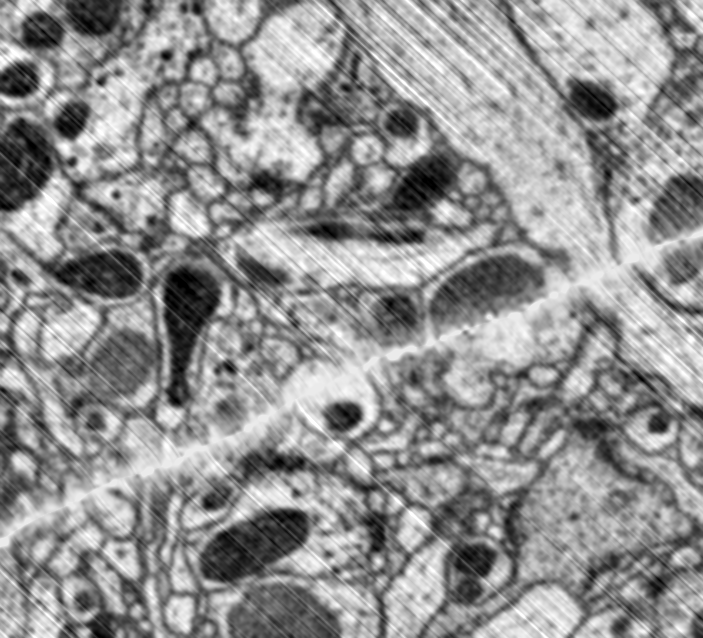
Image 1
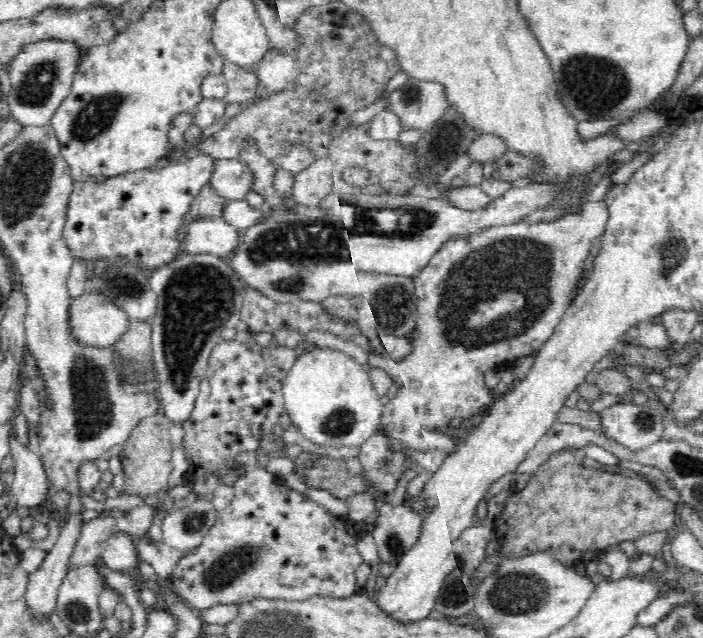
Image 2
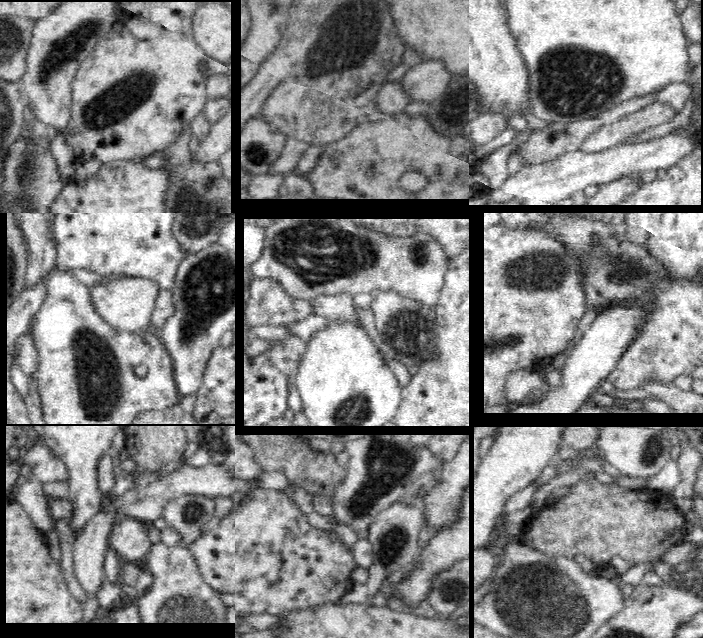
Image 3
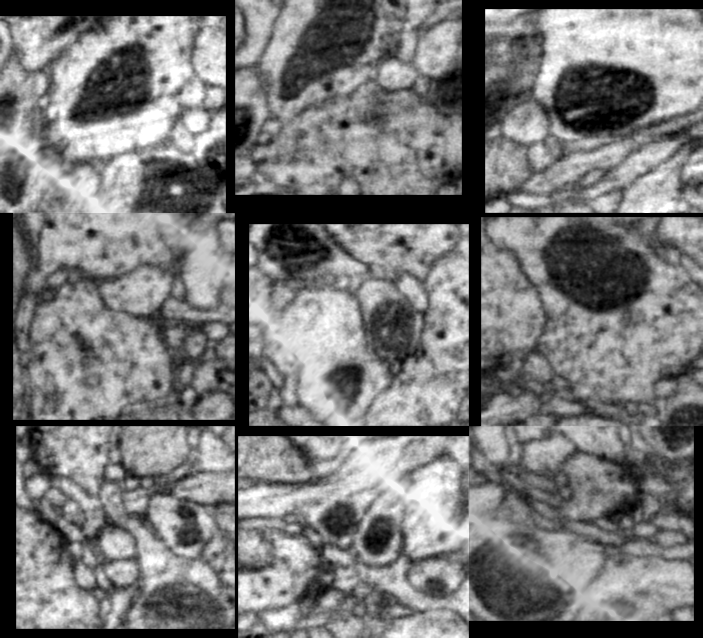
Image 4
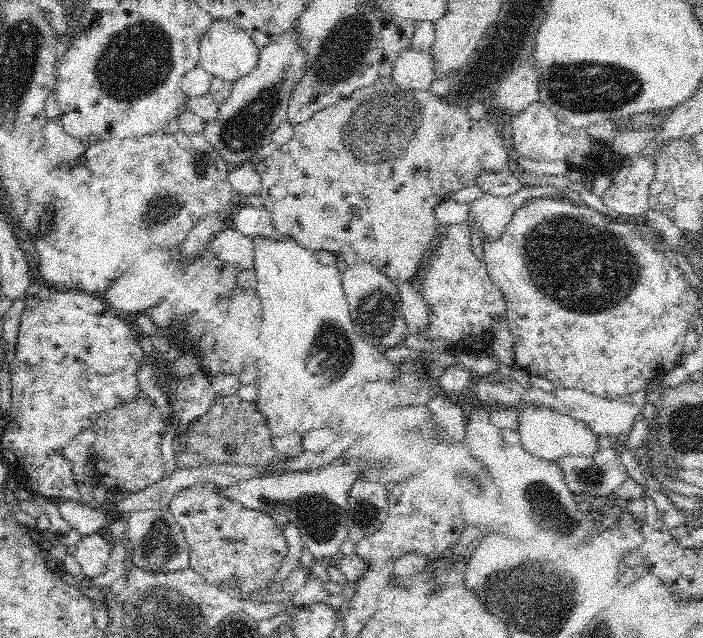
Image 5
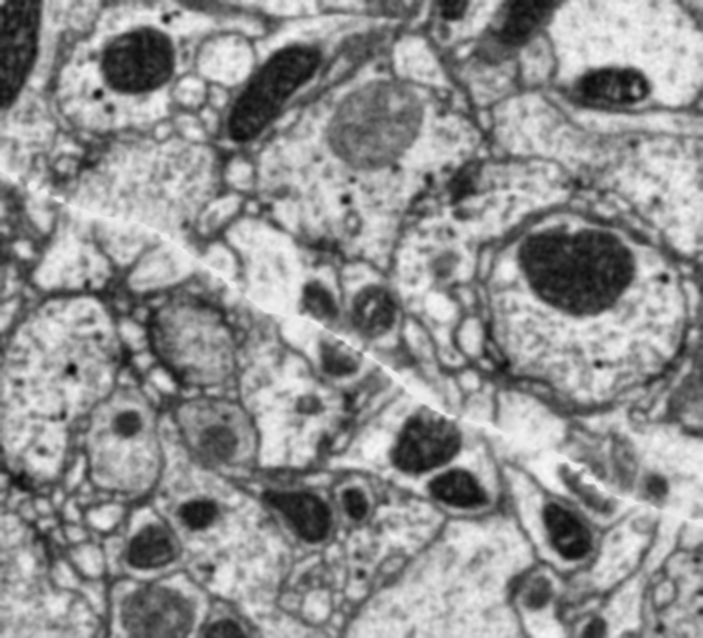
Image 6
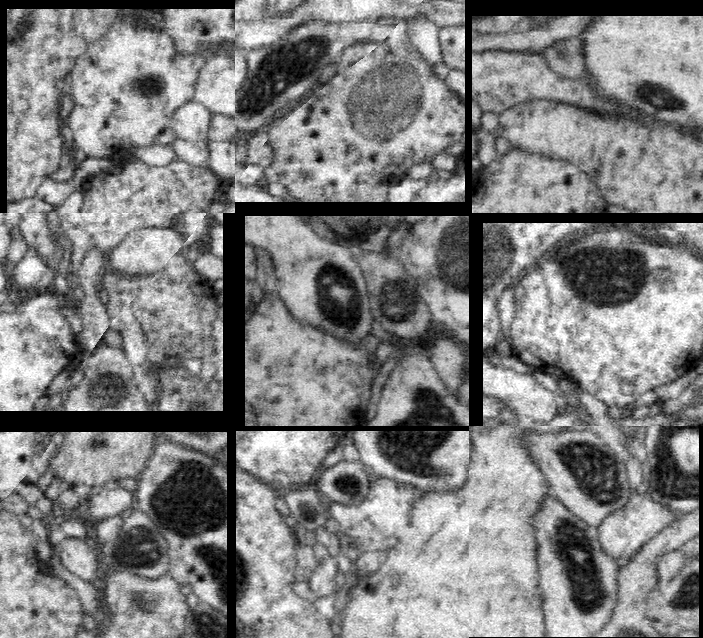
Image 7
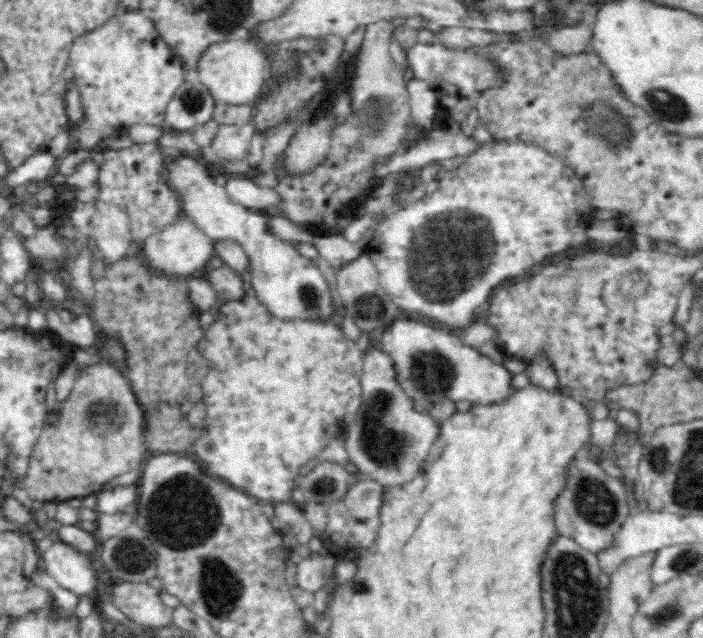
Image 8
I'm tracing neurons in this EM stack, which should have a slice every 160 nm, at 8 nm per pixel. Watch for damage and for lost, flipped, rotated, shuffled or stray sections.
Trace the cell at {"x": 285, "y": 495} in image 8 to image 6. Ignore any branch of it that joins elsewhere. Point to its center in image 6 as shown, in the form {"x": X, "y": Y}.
{"x": 297, "y": 414}

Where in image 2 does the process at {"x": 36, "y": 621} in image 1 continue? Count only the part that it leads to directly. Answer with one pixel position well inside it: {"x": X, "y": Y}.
{"x": 85, "y": 412}

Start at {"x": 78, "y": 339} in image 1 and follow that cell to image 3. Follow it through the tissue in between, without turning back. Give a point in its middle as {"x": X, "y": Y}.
{"x": 128, "y": 303}

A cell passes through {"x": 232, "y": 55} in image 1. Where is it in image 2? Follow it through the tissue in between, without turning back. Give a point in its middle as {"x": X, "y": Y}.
{"x": 242, "y": 86}

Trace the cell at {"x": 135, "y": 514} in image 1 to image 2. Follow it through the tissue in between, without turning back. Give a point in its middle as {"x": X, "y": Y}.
{"x": 119, "y": 553}

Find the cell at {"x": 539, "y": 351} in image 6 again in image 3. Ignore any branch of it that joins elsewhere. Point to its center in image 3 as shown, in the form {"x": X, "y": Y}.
{"x": 686, "y": 325}

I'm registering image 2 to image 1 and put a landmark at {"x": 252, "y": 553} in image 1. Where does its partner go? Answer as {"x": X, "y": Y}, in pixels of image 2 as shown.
{"x": 248, "y": 568}

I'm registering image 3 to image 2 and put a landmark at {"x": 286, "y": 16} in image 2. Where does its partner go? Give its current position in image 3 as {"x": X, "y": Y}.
{"x": 283, "y": 8}

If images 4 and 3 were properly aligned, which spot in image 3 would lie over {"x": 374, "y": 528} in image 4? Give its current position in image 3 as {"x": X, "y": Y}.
{"x": 376, "y": 528}

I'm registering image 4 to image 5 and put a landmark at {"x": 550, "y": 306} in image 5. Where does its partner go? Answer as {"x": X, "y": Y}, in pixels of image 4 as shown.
{"x": 563, "y": 310}

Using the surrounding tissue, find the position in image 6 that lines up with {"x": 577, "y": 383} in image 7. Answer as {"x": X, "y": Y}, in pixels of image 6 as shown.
{"x": 544, "y": 381}

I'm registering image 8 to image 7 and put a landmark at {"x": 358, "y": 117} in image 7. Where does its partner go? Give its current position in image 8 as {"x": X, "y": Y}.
{"x": 352, "y": 139}

